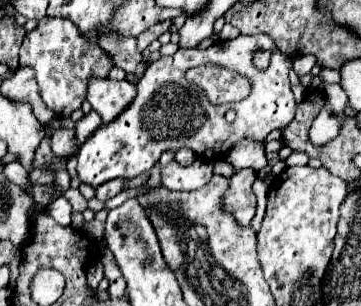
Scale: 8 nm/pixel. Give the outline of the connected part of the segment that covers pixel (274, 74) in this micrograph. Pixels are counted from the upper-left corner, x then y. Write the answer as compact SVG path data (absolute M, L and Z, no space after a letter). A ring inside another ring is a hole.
M267 34L237 36L235 40L225 40L223 44L215 42L207 50L179 48L173 56L161 56L147 66L145 74L137 82L137 98L133 98L123 114L119 114L109 124L101 124L79 148L77 172L81 182L99 186L113 178L135 178L141 172L151 170L159 156L167 150L177 152L181 148L189 148L201 158L223 160L229 150L245 138L263 142L271 130L285 128L295 116L295 98L289 84L291 66L293 60L287 54L281 54L273 38L267 38ZM253 50L271 52L271 64L265 72L255 70L251 62ZM201 64L235 70L251 82L251 94L241 102L229 102L221 106L211 104L205 90L185 78L189 68ZM229 108L237 112L237 118L231 124L227 124L223 118Z

